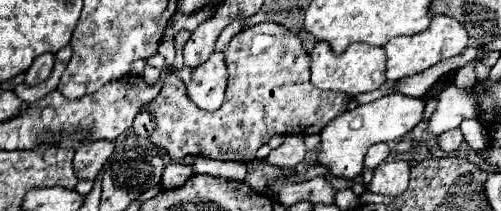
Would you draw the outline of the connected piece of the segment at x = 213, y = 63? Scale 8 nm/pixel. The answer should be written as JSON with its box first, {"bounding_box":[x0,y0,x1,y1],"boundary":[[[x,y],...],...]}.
{"bounding_box":[169,52,227,110],"boundary":[[[215,52],[205,64],[197,68],[169,70],[169,74],[181,78],[187,86],[189,98],[203,110],[217,110],[223,104],[223,94],[227,86],[225,58],[221,52]]]}

